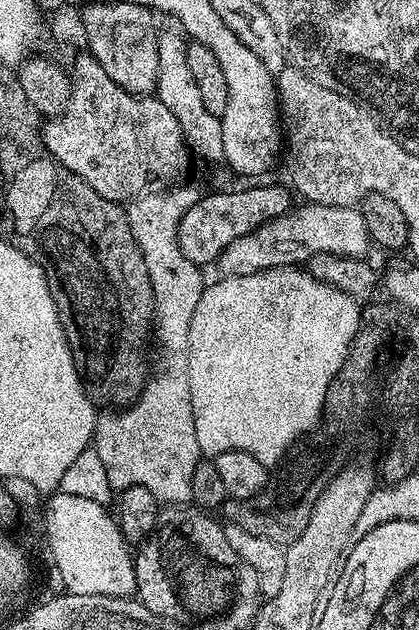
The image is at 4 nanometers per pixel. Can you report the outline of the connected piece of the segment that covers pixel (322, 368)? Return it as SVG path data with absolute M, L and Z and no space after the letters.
M301 266L273 267L247 275L228 275L219 278L219 283L214 283L203 290L200 305L196 305L196 313L192 313L192 325L188 329L188 381L192 393L192 415L198 425L198 450L203 456L213 457L219 455L223 449L247 451L260 465L274 469L285 460L289 450L299 442L314 426L324 419L326 410L326 394L332 381L338 375L338 370L344 365L346 355L350 352L352 341L356 337L359 327L364 322L359 300L353 299L340 288L333 287L331 283L323 281L317 274L302 271Z

